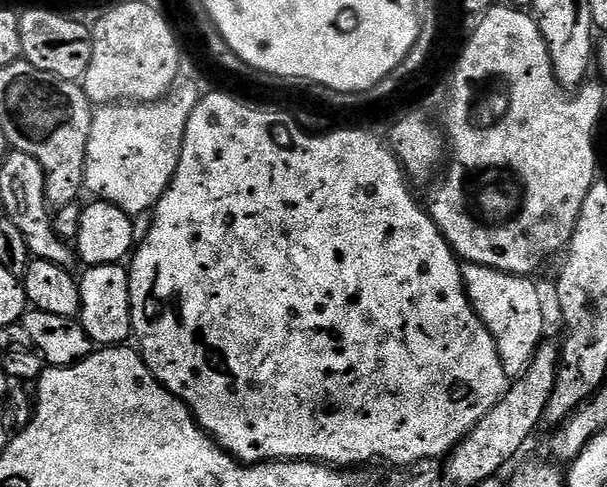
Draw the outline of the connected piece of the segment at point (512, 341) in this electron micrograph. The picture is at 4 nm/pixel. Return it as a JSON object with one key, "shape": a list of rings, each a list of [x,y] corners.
{"shape":[[[467,263],[463,267],[463,284],[467,286],[467,295],[475,306],[475,312],[489,329],[489,333],[499,346],[499,356],[508,380],[522,379],[529,369],[531,359],[544,342],[543,335],[543,299],[530,278],[522,275],[506,275],[496,267],[486,267],[476,263]]]}

